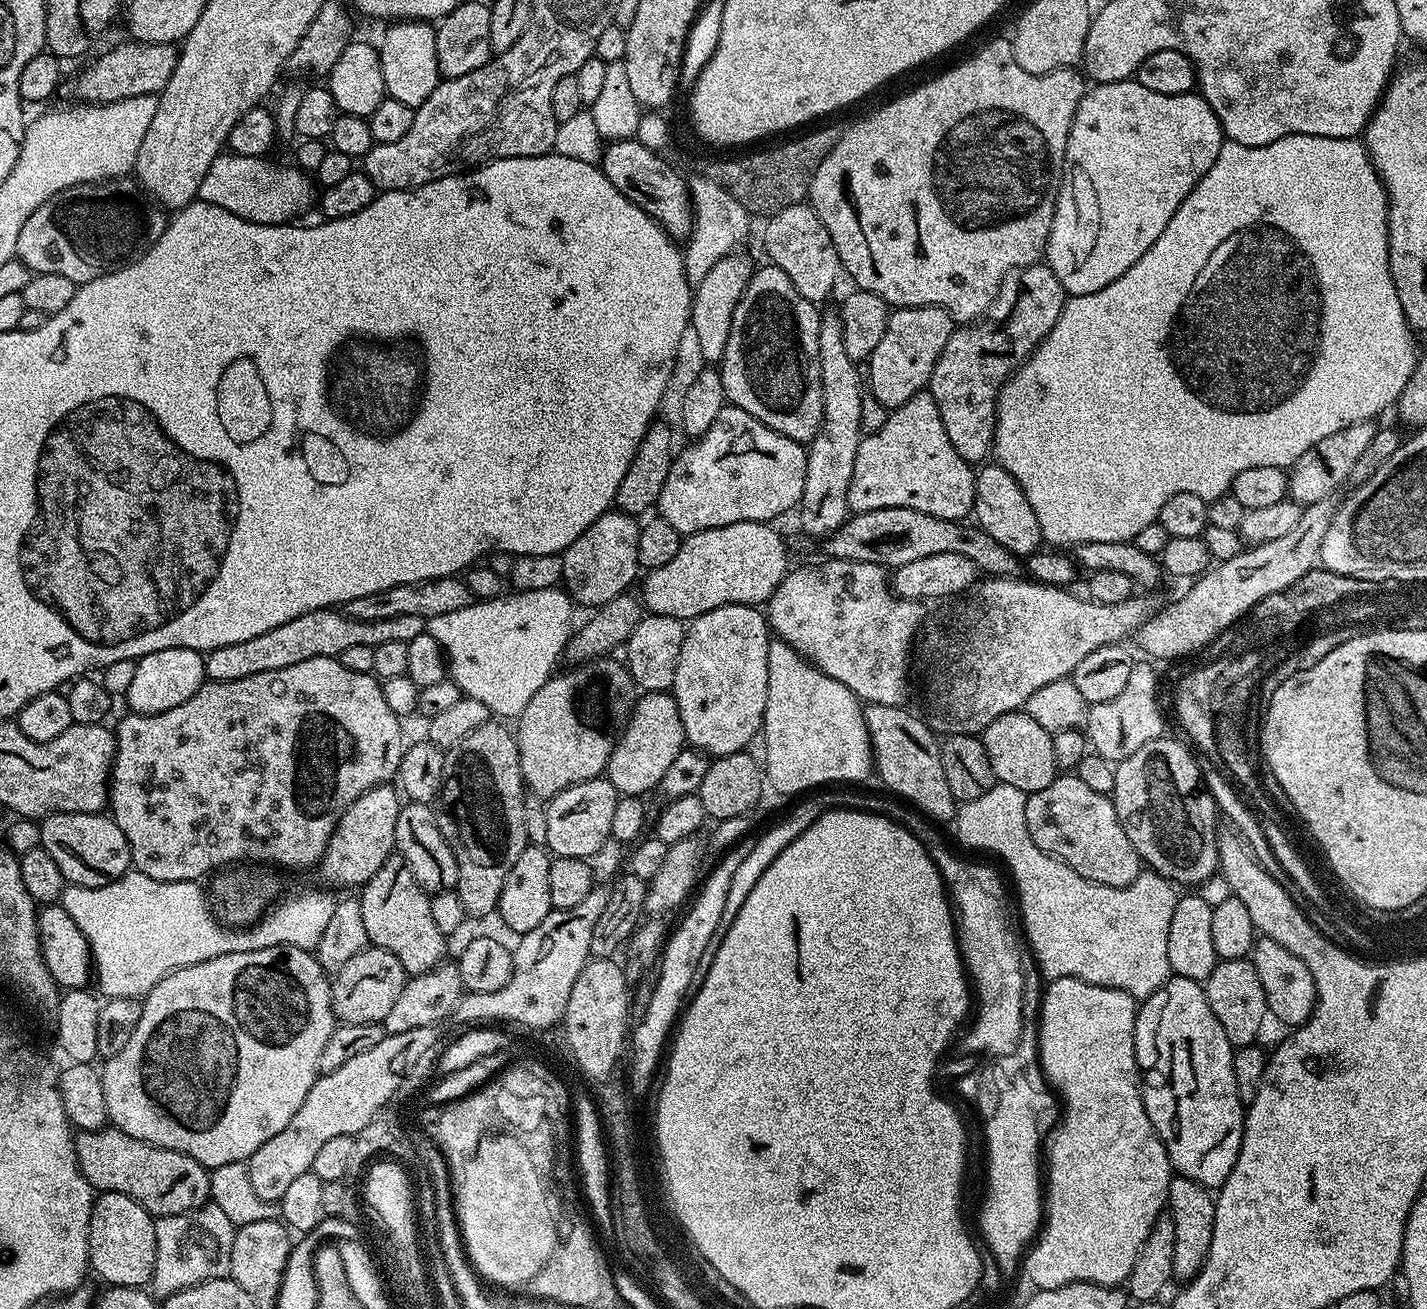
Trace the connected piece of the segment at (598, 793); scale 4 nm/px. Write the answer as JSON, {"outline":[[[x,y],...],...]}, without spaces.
{"outline":[[[606,778],[578,782],[547,801],[546,847],[553,857],[587,860],[610,838],[610,821],[618,799],[616,788]]]}

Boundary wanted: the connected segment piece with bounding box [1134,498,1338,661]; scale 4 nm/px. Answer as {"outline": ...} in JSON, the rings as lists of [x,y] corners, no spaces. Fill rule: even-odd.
{"outline":[[[1332,498],[1307,505],[1298,526],[1294,526],[1290,534],[1274,538],[1274,542],[1249,547],[1229,561],[1213,563],[1204,575],[1191,581],[1192,589],[1185,596],[1178,597],[1165,608],[1163,605],[1144,621],[1136,629],[1134,640],[1140,643],[1146,655],[1153,656],[1148,657],[1153,661],[1176,660],[1179,656],[1207,649],[1226,629],[1244,619],[1255,604],[1286,590],[1298,582],[1298,578],[1317,567],[1322,538],[1326,538],[1326,530],[1330,530],[1337,507],[1337,501]]]}

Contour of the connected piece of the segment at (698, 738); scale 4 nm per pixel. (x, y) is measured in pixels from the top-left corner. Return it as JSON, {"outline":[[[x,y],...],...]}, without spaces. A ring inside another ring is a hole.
{"outline":[[[727,604],[702,614],[687,625],[670,695],[675,698],[682,718],[685,741],[705,756],[715,758],[743,752],[755,736],[757,739],[761,735],[766,710],[766,650],[769,639],[765,613],[751,604]]]}

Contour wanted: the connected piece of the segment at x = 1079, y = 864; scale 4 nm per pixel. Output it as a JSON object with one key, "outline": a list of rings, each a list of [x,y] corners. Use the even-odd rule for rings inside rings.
{"outline":[[[1074,774],[1057,775],[1050,786],[1037,792],[1028,793],[1026,802],[1026,830],[1030,830],[1030,838],[1038,850],[1048,856],[1061,860],[1070,870],[1074,870],[1082,878],[1093,880],[1095,884],[1105,884],[1111,888],[1125,888],[1138,878],[1142,871],[1140,855],[1134,850],[1130,838],[1126,838],[1126,830],[1122,830],[1122,822],[1118,818],[1116,808],[1112,805],[1111,795],[1103,796],[1098,790],[1090,790],[1082,778]]]}

